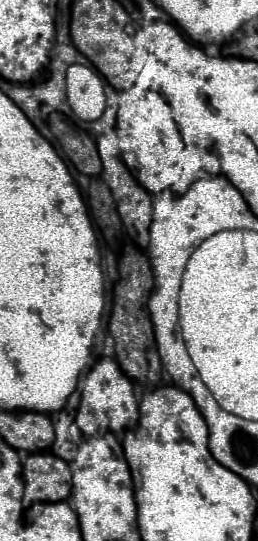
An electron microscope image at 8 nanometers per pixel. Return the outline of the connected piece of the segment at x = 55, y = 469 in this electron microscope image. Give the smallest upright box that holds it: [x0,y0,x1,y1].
[23,451,71,501]

